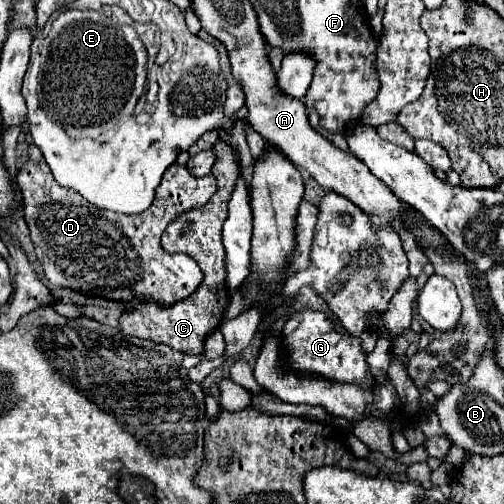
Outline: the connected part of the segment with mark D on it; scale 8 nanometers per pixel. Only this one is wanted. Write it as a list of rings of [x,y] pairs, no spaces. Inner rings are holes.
[[[28,161],[18,171],[18,187],[24,199],[24,217],[36,255],[52,285],[70,287],[92,297],[106,297],[126,305],[158,303],[170,307],[190,293],[202,281],[202,271],[186,253],[166,253],[160,237],[178,215],[202,207],[216,191],[214,175],[194,177],[186,165],[174,163],[166,169],[156,189],[154,203],[140,215],[104,211],[90,205],[82,195],[58,185],[50,167],[40,161]]]

